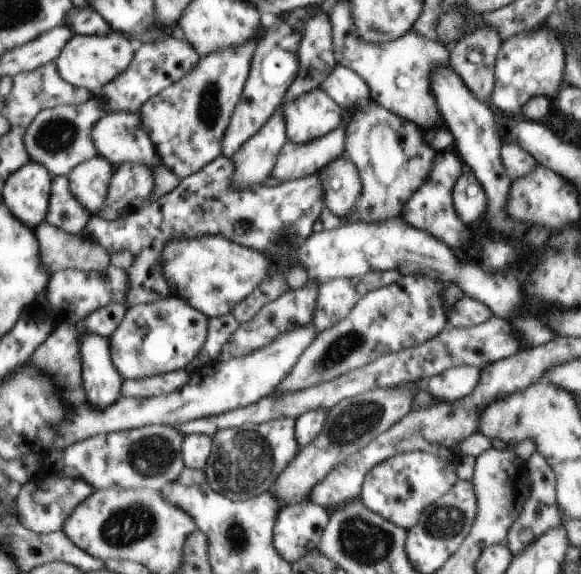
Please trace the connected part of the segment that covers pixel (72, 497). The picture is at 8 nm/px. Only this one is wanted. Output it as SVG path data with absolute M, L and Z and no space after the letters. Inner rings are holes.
M44 473L16 488L16 510L18 522L35 534L62 531L66 520L81 503L95 492L84 480L64 477L55 473Z

